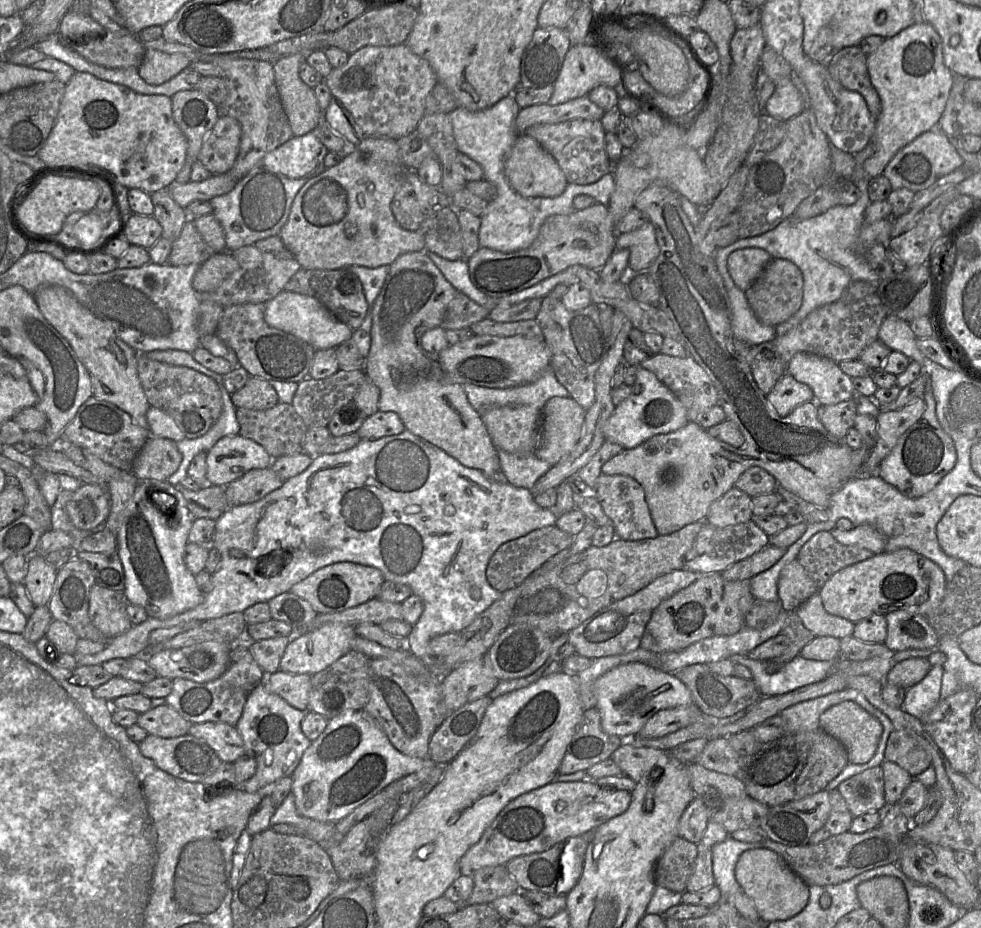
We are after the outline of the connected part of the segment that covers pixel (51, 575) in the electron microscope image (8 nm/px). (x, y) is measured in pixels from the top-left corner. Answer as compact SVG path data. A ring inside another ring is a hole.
M38 554L29 556L28 571L23 585L35 607L48 604L56 580L56 572L57 570L42 556Z

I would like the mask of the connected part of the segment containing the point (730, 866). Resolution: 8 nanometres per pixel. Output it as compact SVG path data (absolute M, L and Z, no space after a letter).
M729 835L723 842L718 843L713 847L712 870L715 885L721 892L721 901L726 901L731 894L741 889L735 879L735 866L742 853L756 848L763 848L763 842L741 842L733 839L731 835Z

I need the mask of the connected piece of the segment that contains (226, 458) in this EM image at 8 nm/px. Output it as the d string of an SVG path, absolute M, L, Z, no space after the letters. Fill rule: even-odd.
M239 434L221 438L206 454L207 484L224 487L250 470L270 467L273 461L260 444Z

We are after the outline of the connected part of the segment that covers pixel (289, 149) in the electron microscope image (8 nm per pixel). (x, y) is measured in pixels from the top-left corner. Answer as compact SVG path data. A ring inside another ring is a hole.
M315 130L298 137L293 136L266 154L230 192L211 199L212 214L225 233L226 251L234 252L279 235L289 217L297 192L309 179L326 169L324 158L327 153L327 148L318 139Z

